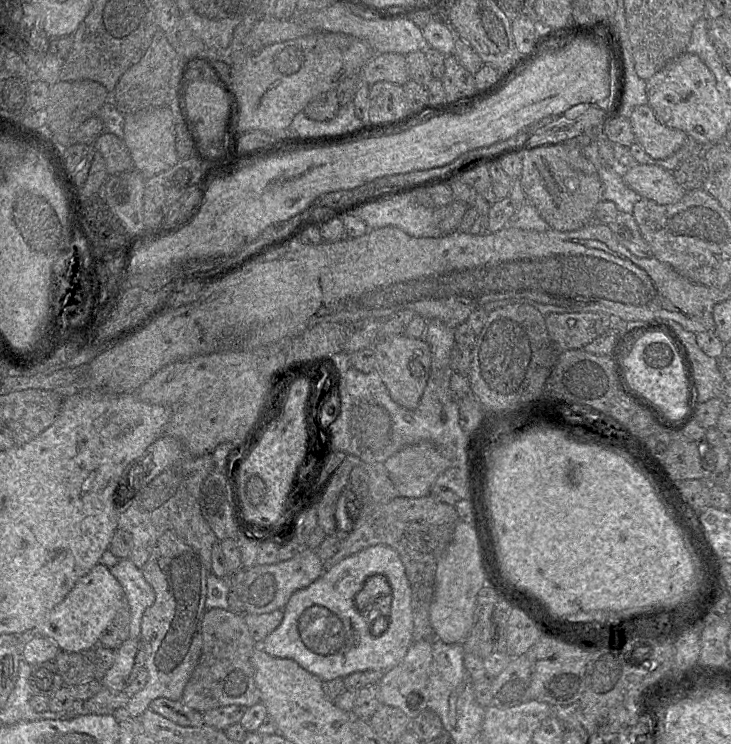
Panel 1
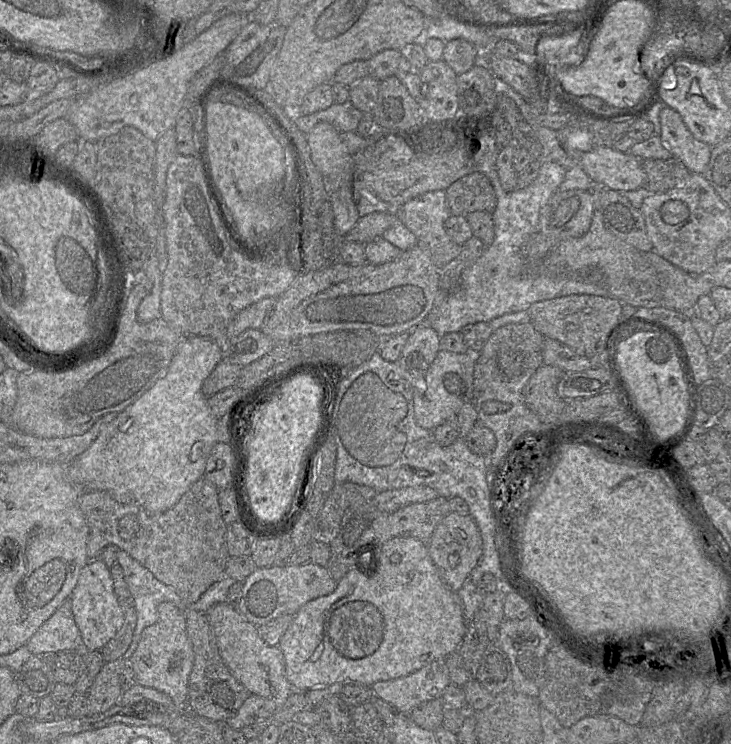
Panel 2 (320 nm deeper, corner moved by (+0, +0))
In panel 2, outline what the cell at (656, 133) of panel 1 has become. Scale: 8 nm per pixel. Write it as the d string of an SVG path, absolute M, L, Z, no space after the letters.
M665 106L660 112L660 137L672 156L680 160L691 173L703 174L712 147L697 140L689 131L681 116Z

